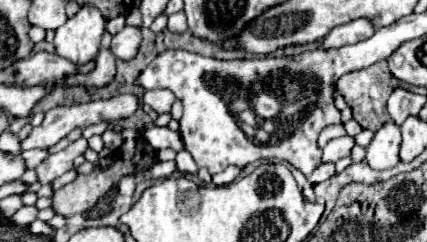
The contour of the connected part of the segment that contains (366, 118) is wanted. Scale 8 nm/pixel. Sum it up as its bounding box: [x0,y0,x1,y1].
[336,60,402,132]

